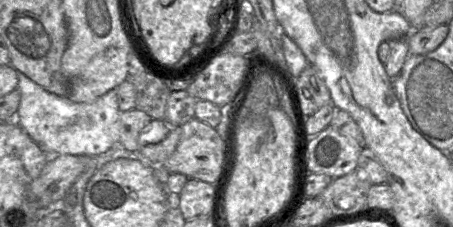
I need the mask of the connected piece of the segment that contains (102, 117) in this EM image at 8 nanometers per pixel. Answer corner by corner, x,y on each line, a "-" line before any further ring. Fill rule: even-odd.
18,71
20,104
16,123
50,155
98,156
120,141
120,110
117,90
112,89
92,103
75,103
45,90

